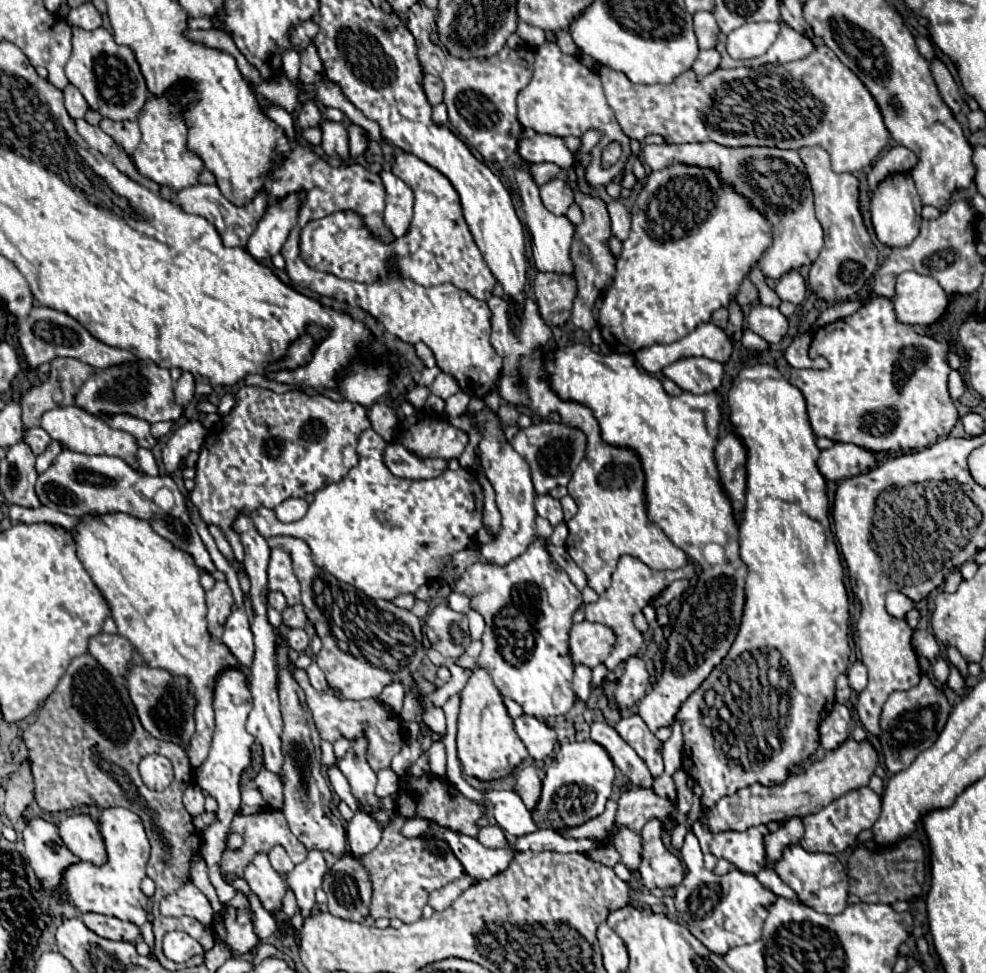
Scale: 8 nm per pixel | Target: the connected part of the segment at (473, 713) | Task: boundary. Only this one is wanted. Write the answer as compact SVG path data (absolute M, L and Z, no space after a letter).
M476 668L464 690L460 692L460 716L458 716L458 760L462 764L462 772L478 778L482 782L502 780L512 770L516 770L524 758L528 758L528 750L518 738L512 718L506 712L502 702L502 694L490 682L490 674L486 670Z

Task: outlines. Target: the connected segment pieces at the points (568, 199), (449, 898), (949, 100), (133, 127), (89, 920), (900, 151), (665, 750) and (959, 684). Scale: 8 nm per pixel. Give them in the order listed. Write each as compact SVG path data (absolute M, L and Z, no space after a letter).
M554 178L550 182L546 182L544 186L540 186L540 198L542 204L556 216L566 214L566 210L570 208L570 204L574 202L574 192L568 186L568 182Z
M462 876L460 880L454 880L454 882L438 888L438 890L434 890L434 892L430 894L430 902L428 902L428 904L430 904L434 910L444 910L446 906L450 906L450 902L454 902L454 898L458 898L458 894L460 894L462 890L466 890L466 888L472 886L472 884L474 884L474 880L472 880L470 876Z
M938 56L932 60L932 76L936 80L936 86L938 86L944 102L952 108L954 114L958 114L960 108L962 108L962 104L964 104L964 100L960 96L960 90L958 90L958 84L956 84L954 76L950 74L950 70L946 68L946 64Z
M102 118L100 120L100 128L120 146L120 150L124 154L132 154L140 142L140 128L138 122L134 120L110 120L110 118Z
M86 912L80 916L82 922L96 932L102 938L108 940L124 940L124 942L134 942L140 936L140 928L134 926L132 922L124 922L118 920L114 916L104 916L104 914L94 914L94 912Z
M894 146L890 148L882 158L878 158L872 166L872 172L868 174L868 184L874 188L882 178L886 178L892 172L910 172L914 168L914 154L912 150L904 146Z
M674 722L672 726L672 736L662 744L662 758L664 758L664 766L672 766L672 768L680 768L680 758L682 758L682 732L680 732L680 724Z
M952 668L952 670L950 670L948 686L950 686L958 696L964 696L964 678L962 678L962 674L960 674L956 668Z

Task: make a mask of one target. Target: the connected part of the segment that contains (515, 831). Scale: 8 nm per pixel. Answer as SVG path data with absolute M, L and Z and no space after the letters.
M490 790L486 792L486 800L492 804L492 816L504 832L512 836L522 836L538 830L534 826L530 810L524 806L522 798L516 792Z

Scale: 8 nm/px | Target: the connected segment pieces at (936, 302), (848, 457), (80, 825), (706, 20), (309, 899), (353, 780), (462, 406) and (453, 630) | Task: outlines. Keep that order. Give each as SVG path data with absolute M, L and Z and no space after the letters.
M906 272L896 280L892 302L898 322L934 324L948 306L948 294L934 282L934 278Z
M838 442L830 450L822 450L818 458L818 468L828 480L844 480L850 476L858 476L870 468L874 468L880 458L862 446Z
M74 814L58 822L58 832L64 844L82 860L90 864L106 862L106 846L98 826L86 814Z
M696 12L694 14L694 32L698 38L700 50L710 50L718 42L718 24L712 16L712 12Z
M318 850L308 852L306 860L294 868L288 876L288 886L292 888L302 918L308 918L316 906L314 892L322 886L322 878L326 874L326 860L324 854Z
M360 738L358 742L352 744L352 750L336 762L336 766L342 770L342 774L348 778L352 794L360 802L362 808L372 808L372 810L396 810L396 800L398 794L390 794L386 798L378 798L374 788L376 788L376 774L370 770L368 760L366 760L366 740Z
M458 392L458 394L454 394L452 398L446 400L446 414L452 416L452 418L460 416L460 414L466 410L468 402L470 402L470 396L468 396L466 392Z
M436 606L426 620L426 636L442 656L458 658L470 646L468 618L450 606Z

